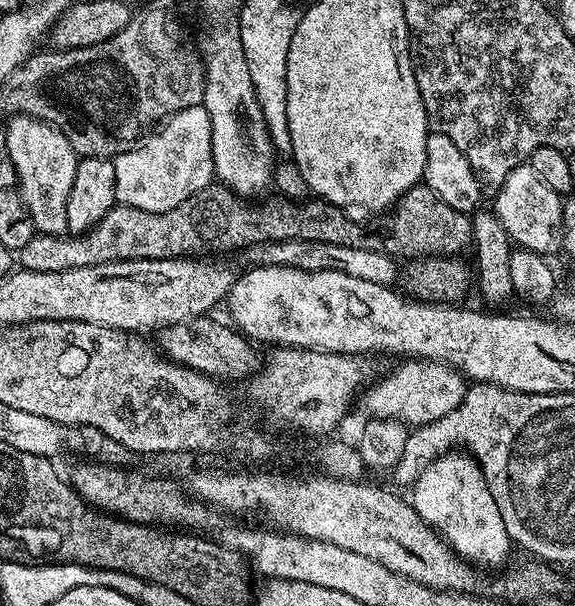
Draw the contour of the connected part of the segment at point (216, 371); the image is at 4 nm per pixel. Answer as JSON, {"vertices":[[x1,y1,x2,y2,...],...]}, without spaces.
{"vertices":[[201,316,198,320,188,320,170,328,160,329,161,344,159,348,169,359,205,376,212,376,218,381,241,380,248,381,249,377,259,367,258,349,246,337,242,336,236,328,228,323,220,324,209,316]]}

